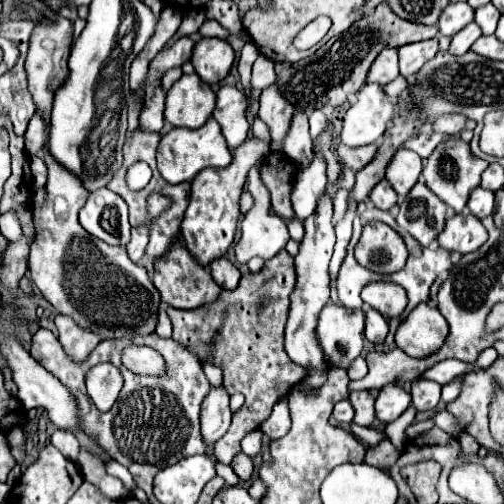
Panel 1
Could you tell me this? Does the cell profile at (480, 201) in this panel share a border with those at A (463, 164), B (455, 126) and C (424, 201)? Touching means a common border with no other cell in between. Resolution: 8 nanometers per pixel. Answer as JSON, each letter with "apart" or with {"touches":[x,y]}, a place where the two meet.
{"A":{"touches":[469,196]},"B":"apart","C":"apart"}

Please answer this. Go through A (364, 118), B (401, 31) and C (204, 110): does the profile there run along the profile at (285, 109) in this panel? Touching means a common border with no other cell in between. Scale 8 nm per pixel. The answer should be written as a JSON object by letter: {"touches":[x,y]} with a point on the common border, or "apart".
{"A":"apart","B":{"touches":[285,96]},"C":"apart"}

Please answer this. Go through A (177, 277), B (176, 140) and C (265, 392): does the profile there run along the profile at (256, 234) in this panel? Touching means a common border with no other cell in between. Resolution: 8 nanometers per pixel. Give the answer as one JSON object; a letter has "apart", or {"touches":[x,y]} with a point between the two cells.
{"A":"apart","B":"apart","C":{"touches":[276,254]}}

